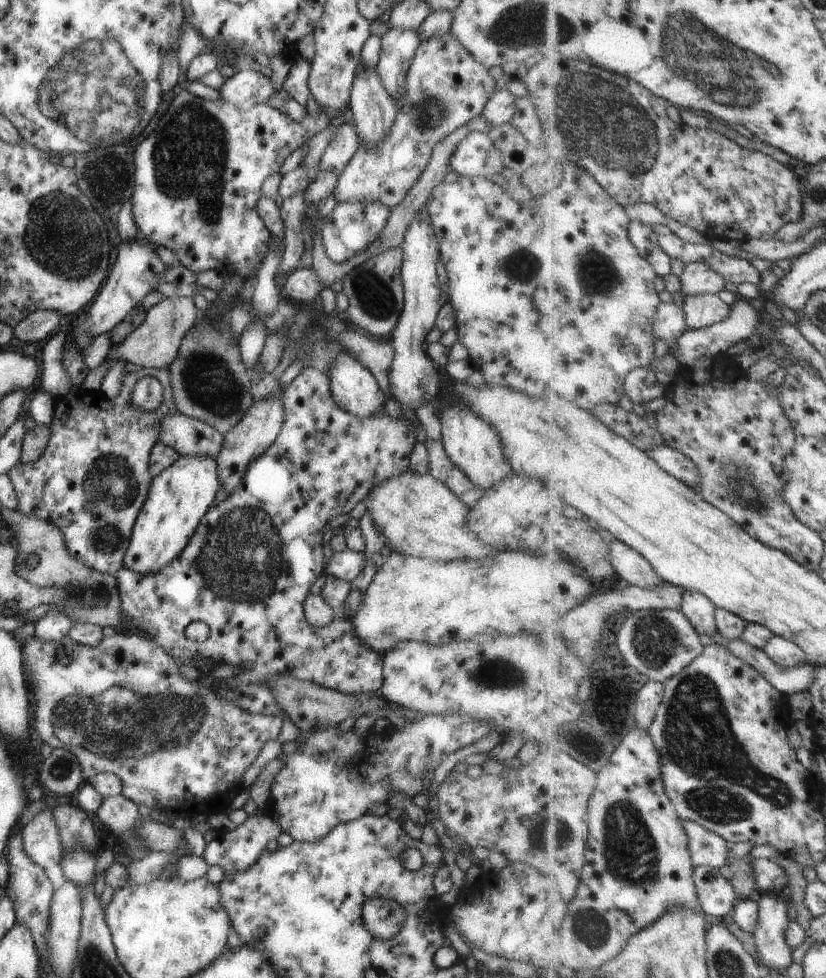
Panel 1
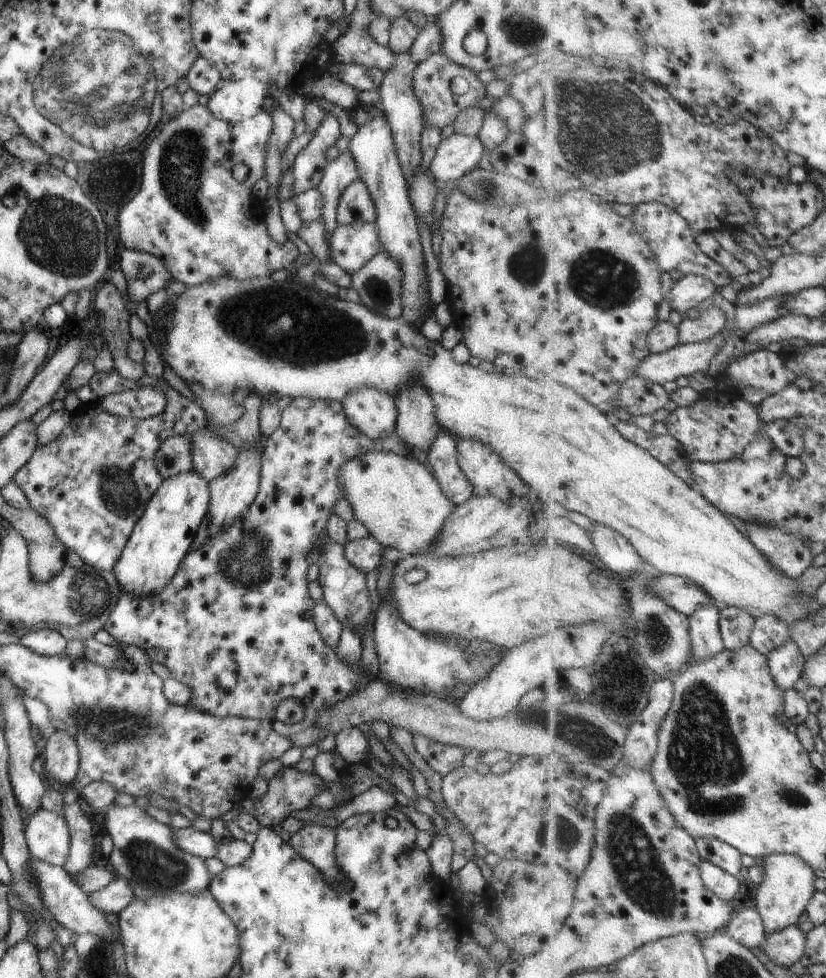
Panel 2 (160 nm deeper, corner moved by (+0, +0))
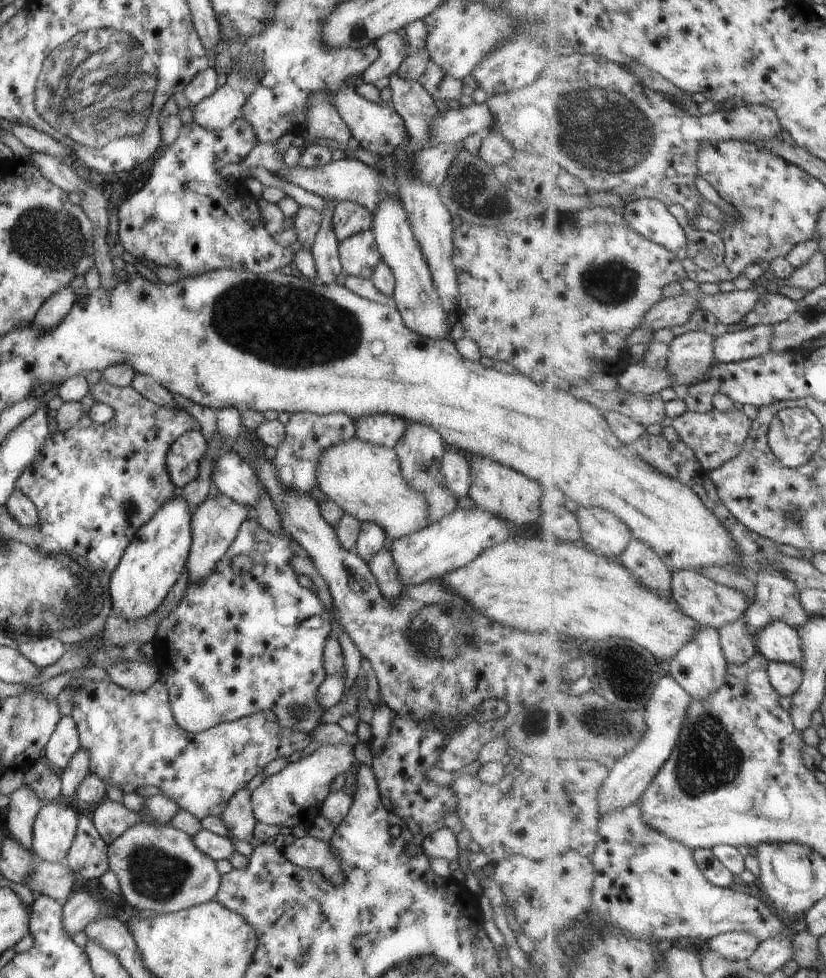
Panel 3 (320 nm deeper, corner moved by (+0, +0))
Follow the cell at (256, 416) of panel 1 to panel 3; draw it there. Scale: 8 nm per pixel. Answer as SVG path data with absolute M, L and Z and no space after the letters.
M216 492L216 496L205 498L191 516L191 546L184 567L187 569L188 582L203 582L207 574L213 570L215 562L225 554L227 546L235 539L243 520L253 513L251 506L243 506L234 502L229 496Z

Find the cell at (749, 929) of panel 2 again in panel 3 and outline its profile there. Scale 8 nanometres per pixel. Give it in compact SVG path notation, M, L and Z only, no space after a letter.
M739 930L727 932L707 942L711 950L717 950L717 954L729 960L748 960L759 949L760 944L759 938Z

